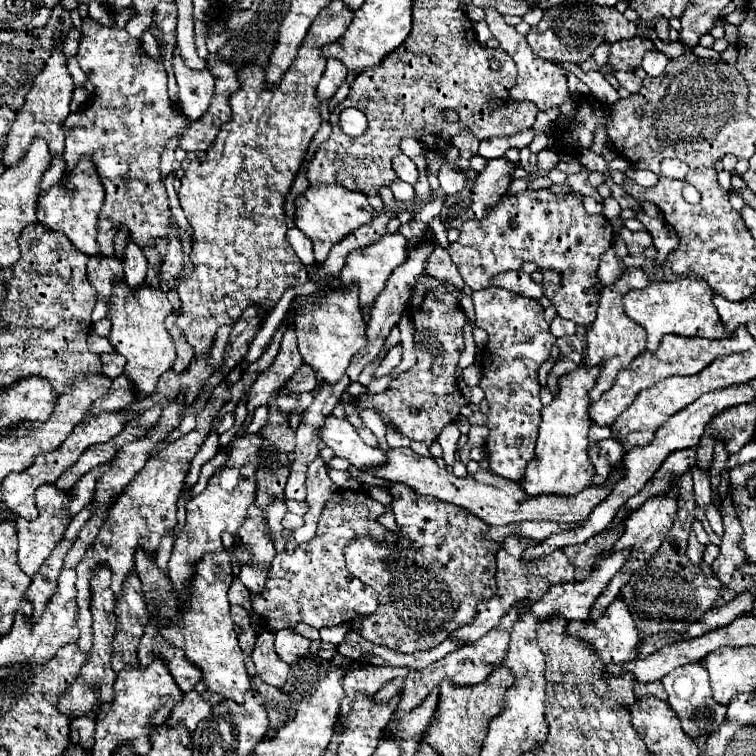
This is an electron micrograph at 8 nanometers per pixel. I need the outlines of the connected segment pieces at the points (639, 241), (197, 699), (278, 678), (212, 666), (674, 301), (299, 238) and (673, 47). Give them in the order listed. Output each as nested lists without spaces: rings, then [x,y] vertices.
[[[621,226],[619,232],[617,232],[617,236],[627,244],[629,254],[643,254],[645,248],[649,248],[649,246],[653,244],[651,234],[645,232],[645,230],[643,230],[643,232],[631,232],[629,228]]]
[[[187,692],[183,696],[183,700],[173,708],[171,716],[169,716],[169,724],[185,724],[189,728],[189,732],[193,732],[197,728],[197,724],[209,716],[211,706],[201,698],[201,694],[197,692]]]
[[[265,630],[257,636],[257,644],[253,648],[252,660],[256,671],[263,682],[273,686],[283,686],[287,680],[289,666],[279,660],[275,646],[273,646],[275,634],[271,630]]]
[[[227,552],[207,554],[201,558],[201,564],[195,568],[193,578],[193,596],[189,596],[181,606],[179,614],[169,618],[171,626],[163,630],[163,638],[181,648],[191,664],[195,664],[203,678],[201,682],[207,686],[207,692],[215,692],[223,696],[223,700],[243,702],[245,692],[251,688],[251,678],[243,664],[243,654],[237,644],[237,634],[233,630],[233,620],[229,614],[229,598],[227,590],[231,586],[231,562]]]
[[[677,280],[677,282],[651,282],[643,290],[631,290],[623,296],[623,308],[631,320],[647,332],[647,350],[657,350],[665,334],[689,338],[721,338],[727,332],[721,328],[717,308],[711,302],[711,286],[705,280]]]
[[[291,228],[291,230],[287,232],[287,242],[289,242],[291,248],[297,252],[297,256],[301,258],[301,264],[305,264],[305,268],[309,268],[309,266],[315,264],[311,240],[305,238],[305,234],[303,234],[299,228]]]
[[[653,32],[653,34],[649,34],[649,36],[651,36],[651,40],[653,40],[653,43],[657,44],[657,50],[661,50],[663,54],[667,54],[669,58],[677,58],[687,50],[687,48],[678,41],[669,42],[669,44],[661,42],[661,40],[657,38],[656,32]]]

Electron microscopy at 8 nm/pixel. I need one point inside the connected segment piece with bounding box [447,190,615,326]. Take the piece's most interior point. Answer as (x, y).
(565, 242)

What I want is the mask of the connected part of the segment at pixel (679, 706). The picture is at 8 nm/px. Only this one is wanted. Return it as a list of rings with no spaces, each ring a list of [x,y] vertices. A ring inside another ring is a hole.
[[[695,662],[695,664],[685,664],[673,672],[669,672],[665,678],[661,678],[667,694],[669,694],[669,706],[675,710],[683,732],[693,738],[693,740],[703,740],[709,734],[713,734],[723,722],[725,722],[725,712],[727,706],[721,706],[713,700],[711,696],[711,686],[709,686],[709,674],[705,668]]]

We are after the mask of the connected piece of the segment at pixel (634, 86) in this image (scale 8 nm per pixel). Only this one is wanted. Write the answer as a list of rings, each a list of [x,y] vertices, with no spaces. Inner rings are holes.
[[[617,72],[615,76],[617,76],[619,84],[623,88],[627,88],[629,92],[639,92],[641,90],[641,78],[635,72]]]

